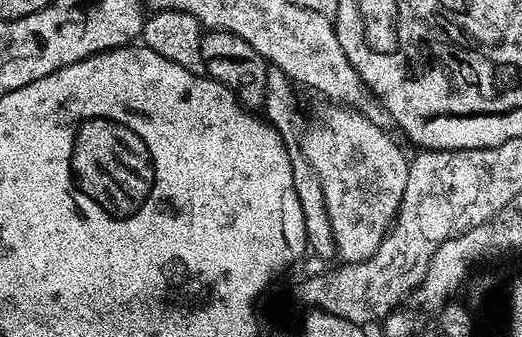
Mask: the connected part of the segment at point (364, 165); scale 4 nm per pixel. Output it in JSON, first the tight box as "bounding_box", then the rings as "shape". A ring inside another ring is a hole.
{"bounding_box":[304,106,409,264],"shape":[[[330,106],[334,108],[324,108],[316,116],[316,128],[309,127],[304,137],[304,153],[311,164],[316,165],[317,174],[323,177],[325,204],[328,207],[330,226],[333,228],[333,238],[336,243],[337,257],[344,264],[357,264],[363,260],[369,260],[378,250],[378,246],[384,241],[388,235],[397,212],[400,211],[400,203],[404,200],[404,191],[406,190],[406,180],[408,179],[409,157],[404,157],[404,152],[384,133],[385,129],[381,125],[375,124],[374,121],[368,119],[363,112],[349,110],[344,106]]]}

